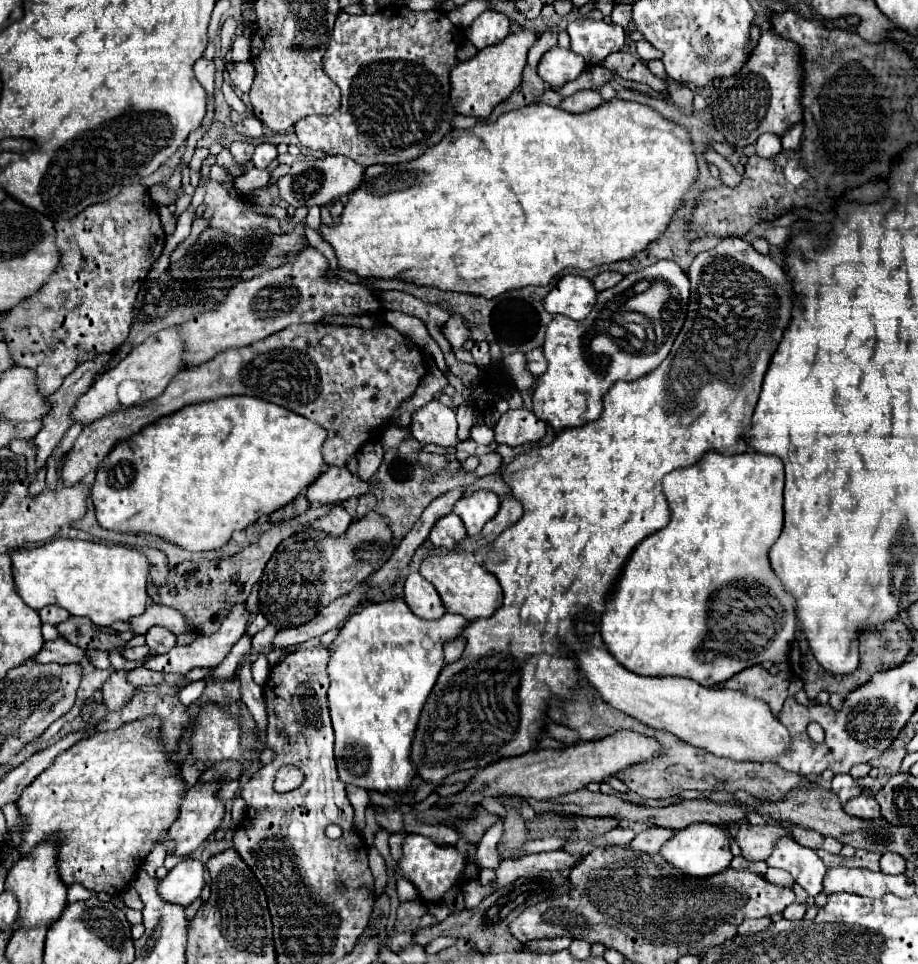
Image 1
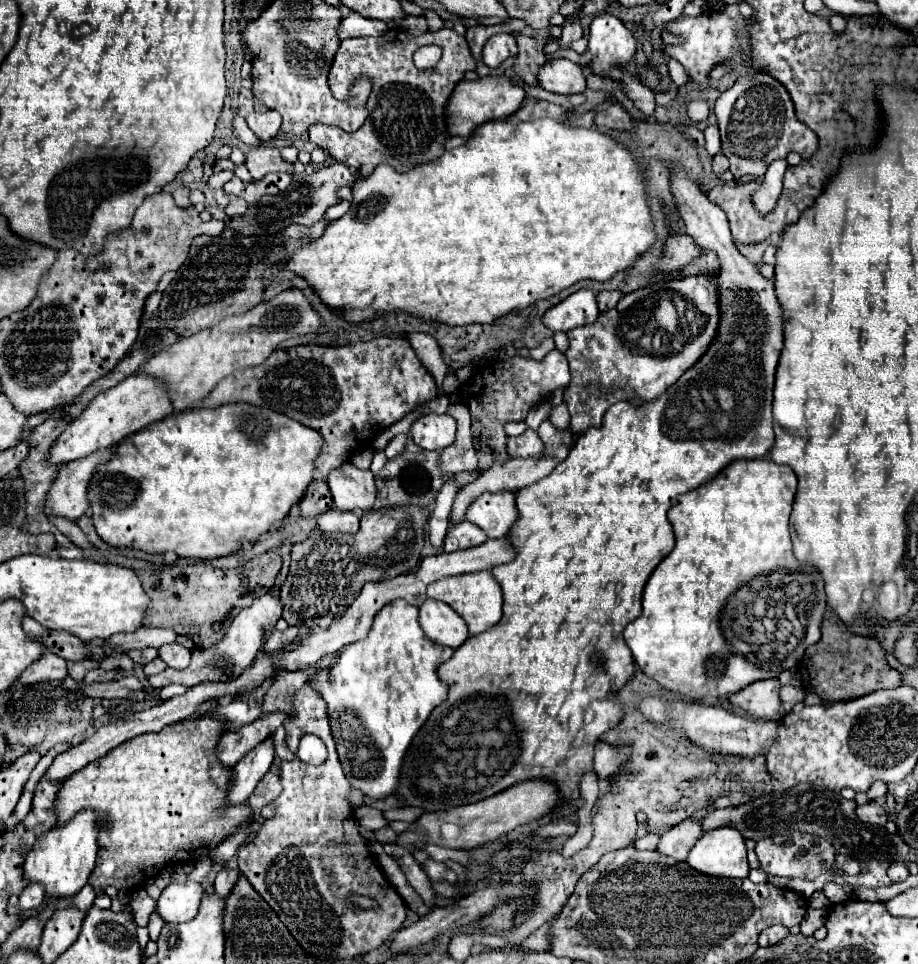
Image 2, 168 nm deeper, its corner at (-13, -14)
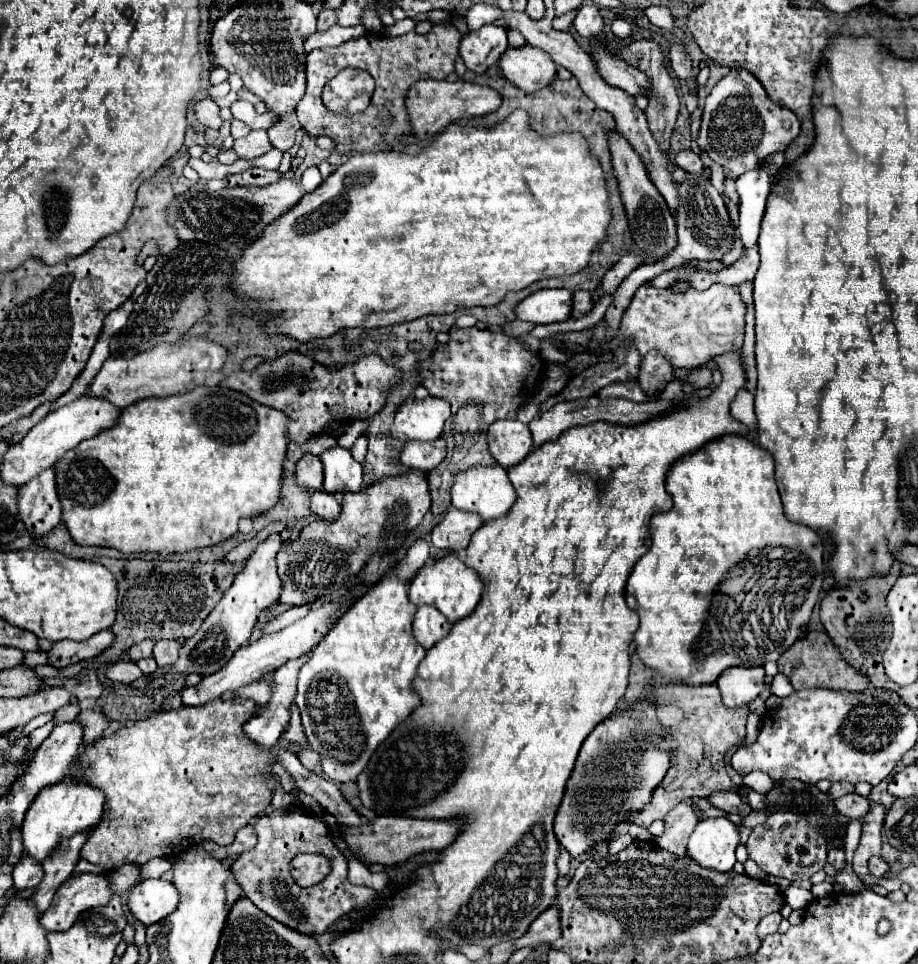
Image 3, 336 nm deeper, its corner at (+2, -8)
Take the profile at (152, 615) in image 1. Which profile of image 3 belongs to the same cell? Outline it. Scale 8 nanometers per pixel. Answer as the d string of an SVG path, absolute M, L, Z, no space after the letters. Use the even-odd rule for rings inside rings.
M111 628L101 630L97 634L93 634L91 638L83 640L83 642L75 642L75 640L61 640L57 642L49 652L53 654L53 666L61 668L73 662L85 662L93 656L99 656L105 648L109 648L115 642L115 634Z

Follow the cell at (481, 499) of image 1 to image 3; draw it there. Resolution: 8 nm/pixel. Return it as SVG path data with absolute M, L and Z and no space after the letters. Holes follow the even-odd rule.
M495 464L495 466L475 466L475 468L469 468L467 472L457 474L455 484L451 488L451 496L453 496L453 506L457 510L473 512L473 514L481 516L483 522L505 516L515 502L515 490L513 490L511 482L507 478L507 470L499 464Z

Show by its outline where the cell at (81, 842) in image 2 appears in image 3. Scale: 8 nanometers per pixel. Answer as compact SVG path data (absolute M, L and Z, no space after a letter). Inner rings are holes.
M69 776L57 782L57 786L49 786L49 790L45 790L45 794L41 794L41 798L37 798L37 802L33 802L33 806L25 814L25 822L21 826L25 854L41 864L61 846L63 840L93 830L101 822L103 800L105 796L101 794L101 790L73 782Z

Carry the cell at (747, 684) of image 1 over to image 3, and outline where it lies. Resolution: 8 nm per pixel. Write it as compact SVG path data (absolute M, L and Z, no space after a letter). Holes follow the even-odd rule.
M733 668L717 678L723 704L727 708L751 704L765 688L765 670L759 668Z

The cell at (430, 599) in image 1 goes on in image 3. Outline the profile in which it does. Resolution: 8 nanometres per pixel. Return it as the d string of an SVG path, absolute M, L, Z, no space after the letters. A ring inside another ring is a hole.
M427 604L417 606L415 618L413 618L413 636L421 646L431 648L439 640L443 640L449 634L449 630L451 630L451 624L437 608Z

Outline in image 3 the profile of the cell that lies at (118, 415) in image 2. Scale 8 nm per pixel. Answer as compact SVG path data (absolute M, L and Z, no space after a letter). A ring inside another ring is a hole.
M93 394L79 396L77 400L69 402L67 406L61 406L55 412L49 412L45 420L41 420L39 424L35 424L31 428L31 434L27 434L21 442L11 444L9 450L5 452L5 456L1 458L1 476L3 476L5 484L23 486L31 478L35 478L39 472L53 466L69 450L77 448L81 440L93 438L93 436L101 434L103 430L113 428L115 422L119 420L119 416L121 416L121 408L117 408L109 400L97 398Z

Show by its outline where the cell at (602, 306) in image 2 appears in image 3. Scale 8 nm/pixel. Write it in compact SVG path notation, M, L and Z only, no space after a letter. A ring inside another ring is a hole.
M587 290L573 292L573 312L571 312L573 318L585 316L591 308L593 308L593 296L591 296L591 292L587 292Z

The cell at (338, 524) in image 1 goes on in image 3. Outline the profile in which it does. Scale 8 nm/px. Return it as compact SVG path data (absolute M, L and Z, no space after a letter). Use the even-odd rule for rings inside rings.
M319 490L311 496L311 512L325 522L335 522L341 514L341 506L333 494L325 494L323 490Z

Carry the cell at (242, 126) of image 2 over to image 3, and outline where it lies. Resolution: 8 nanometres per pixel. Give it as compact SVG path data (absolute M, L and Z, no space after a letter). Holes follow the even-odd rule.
M207 98L207 100L199 100L195 104L195 116L199 118L201 124L205 124L207 128L213 128L213 130L219 130L223 126L223 118L219 116L219 106Z

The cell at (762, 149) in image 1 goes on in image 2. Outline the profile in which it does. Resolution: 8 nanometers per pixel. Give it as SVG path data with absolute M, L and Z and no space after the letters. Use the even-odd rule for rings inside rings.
M774 160L768 170L764 180L760 182L760 188L752 194L752 202L756 204L756 210L766 216L768 212L772 212L772 208L776 208L776 202L782 194L782 176L786 172L788 164L784 160Z

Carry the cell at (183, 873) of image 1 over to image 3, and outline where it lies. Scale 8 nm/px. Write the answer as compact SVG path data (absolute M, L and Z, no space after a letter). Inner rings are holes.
M149 878L137 884L129 894L129 910L145 926L159 922L161 918L175 912L179 904L179 892L173 882L163 878Z

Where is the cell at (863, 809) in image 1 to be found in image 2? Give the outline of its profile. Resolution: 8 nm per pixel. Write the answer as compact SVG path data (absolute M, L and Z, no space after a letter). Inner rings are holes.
M868 802L864 806L858 806L856 808L856 816L862 820L862 822L868 822L868 824L886 824L888 822L888 816L886 816L886 810L882 806L878 806L876 802Z

